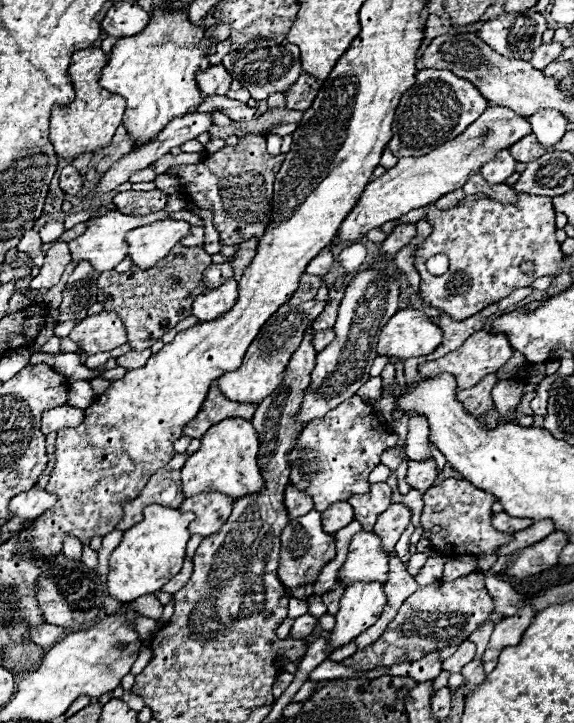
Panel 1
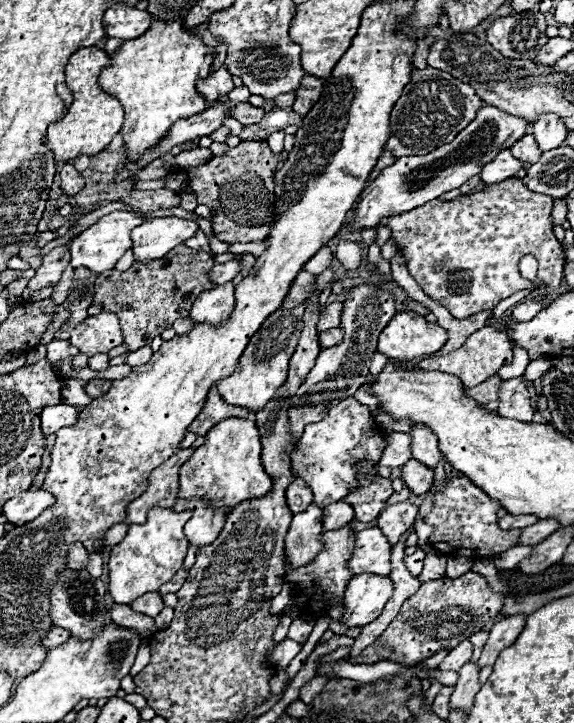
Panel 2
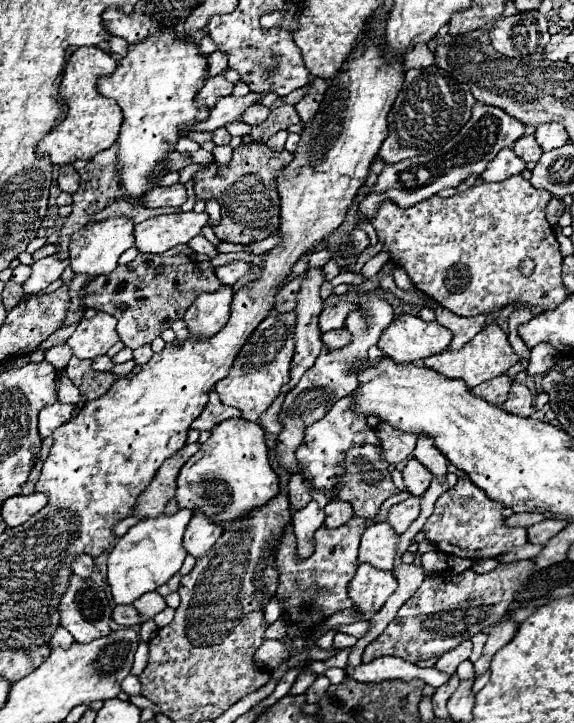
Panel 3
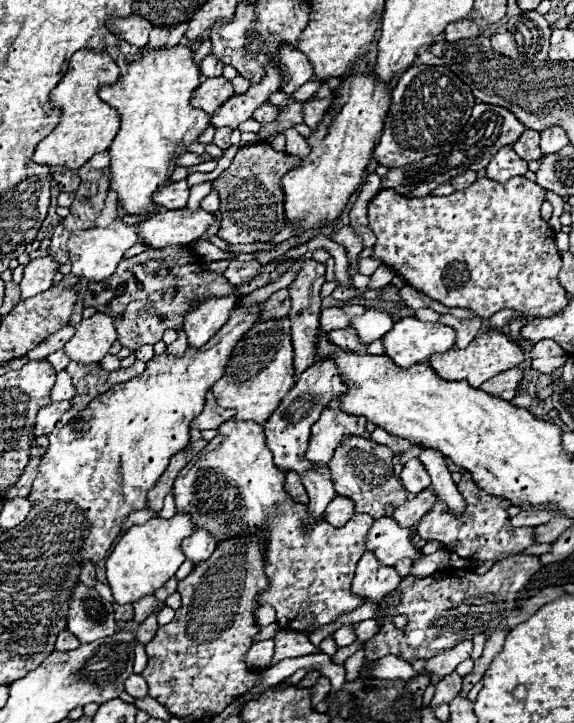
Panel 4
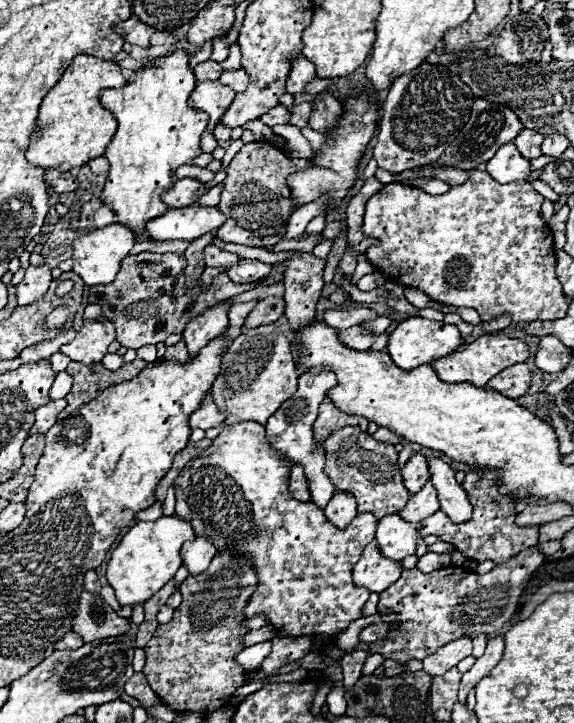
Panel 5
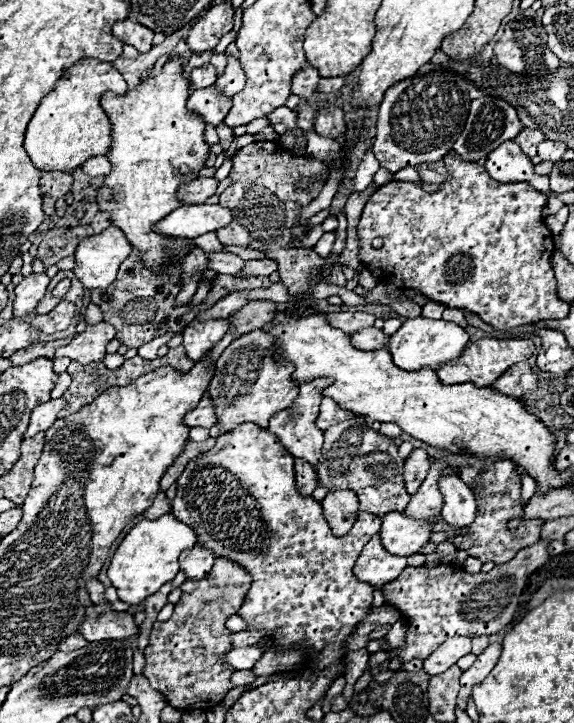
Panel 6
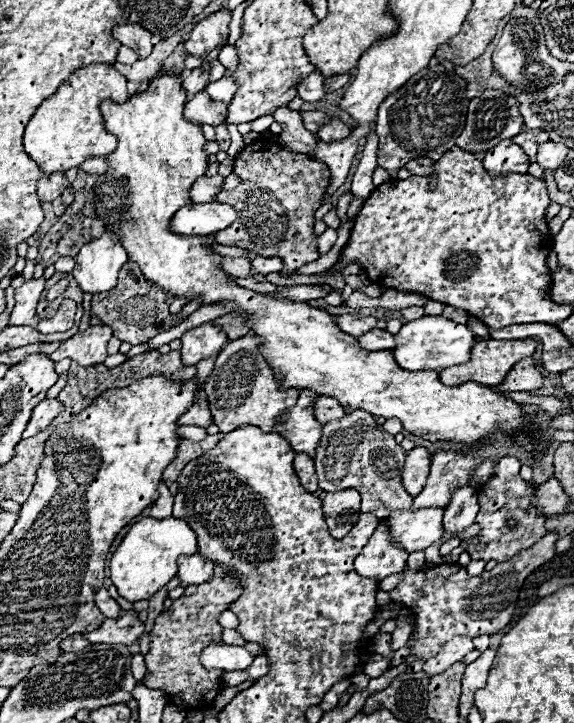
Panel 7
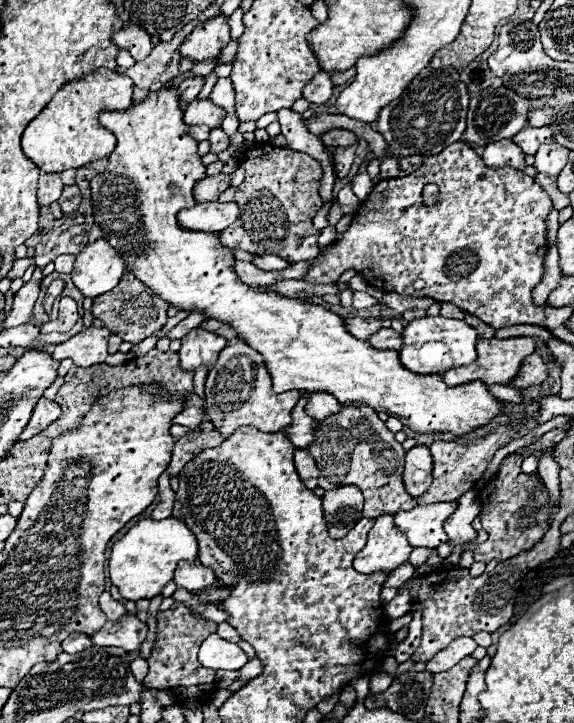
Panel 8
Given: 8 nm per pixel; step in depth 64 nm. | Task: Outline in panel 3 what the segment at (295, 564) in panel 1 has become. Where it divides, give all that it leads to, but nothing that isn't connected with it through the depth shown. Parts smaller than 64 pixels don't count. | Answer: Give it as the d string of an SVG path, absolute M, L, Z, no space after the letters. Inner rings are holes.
M304 476L304 484L310 488L310 504L294 514L294 534L298 538L298 554L300 558L306 558L312 554L312 534L324 524L324 506L332 500L322 490L316 490L312 480Z

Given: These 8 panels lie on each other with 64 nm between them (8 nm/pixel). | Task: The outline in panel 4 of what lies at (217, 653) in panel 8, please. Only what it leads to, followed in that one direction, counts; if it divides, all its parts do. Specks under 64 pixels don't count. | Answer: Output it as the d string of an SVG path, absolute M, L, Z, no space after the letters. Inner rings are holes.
M262 640L262 642L256 642L246 652L244 662L254 670L262 670L262 668L268 668L272 656L274 656L274 640Z

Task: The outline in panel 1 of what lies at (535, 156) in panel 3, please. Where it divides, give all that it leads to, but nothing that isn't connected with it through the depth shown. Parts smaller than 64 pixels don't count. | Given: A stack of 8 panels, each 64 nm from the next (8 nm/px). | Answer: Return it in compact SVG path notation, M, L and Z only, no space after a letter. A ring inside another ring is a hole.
M528 134L526 138L522 138L520 142L510 146L510 154L518 160L518 162L534 162L536 158L540 158L540 154L546 154L546 150L536 142L536 138L532 138L532 134Z

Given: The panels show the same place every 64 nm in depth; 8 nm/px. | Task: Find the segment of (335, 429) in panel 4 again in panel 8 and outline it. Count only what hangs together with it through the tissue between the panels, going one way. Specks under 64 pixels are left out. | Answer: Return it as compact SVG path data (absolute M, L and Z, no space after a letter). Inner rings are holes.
M312 392L306 404L308 404L304 408L306 414L316 420L326 418L328 414L336 414L336 410L340 410L340 402L332 394L324 394L324 392Z

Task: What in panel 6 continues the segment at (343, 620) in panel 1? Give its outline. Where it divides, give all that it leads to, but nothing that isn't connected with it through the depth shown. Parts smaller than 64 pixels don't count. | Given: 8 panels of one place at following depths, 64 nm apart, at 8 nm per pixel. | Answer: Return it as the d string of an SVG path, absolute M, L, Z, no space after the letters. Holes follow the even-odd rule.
M374 534L370 538L370 542L364 546L360 558L356 560L354 574L362 582L370 582L372 586L380 588L380 586L392 582L394 578L398 578L406 566L408 566L406 558L388 554L386 548L382 546L380 534Z

